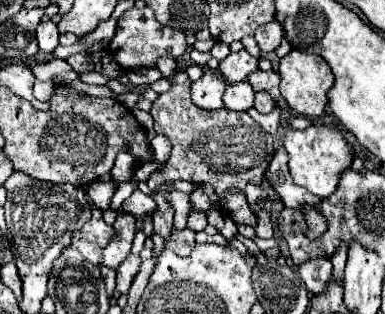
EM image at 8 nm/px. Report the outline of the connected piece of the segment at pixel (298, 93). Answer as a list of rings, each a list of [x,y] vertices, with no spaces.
[[[292,48],[292,52],[280,60],[278,74],[280,74],[280,92],[294,112],[308,118],[320,116],[324,112],[326,102],[328,102],[326,92],[332,86],[332,72],[328,68],[328,62],[322,56],[306,54],[298,48]]]

